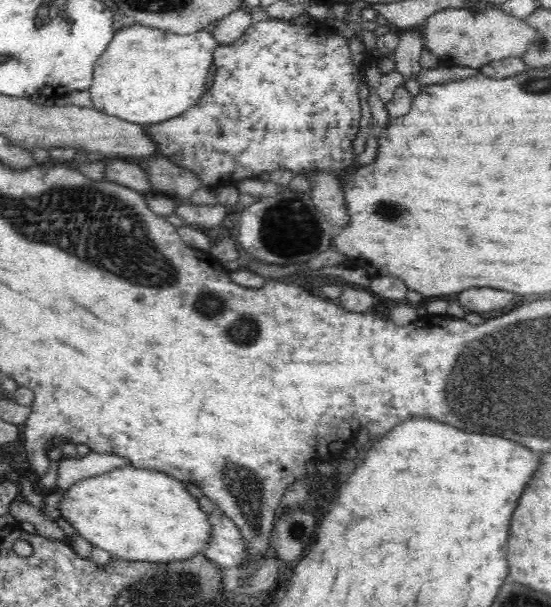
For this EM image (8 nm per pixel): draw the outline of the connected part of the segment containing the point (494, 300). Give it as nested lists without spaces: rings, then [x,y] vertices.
[[[471,288],[463,290],[457,300],[467,312],[491,312],[491,310],[503,310],[509,302],[513,302],[513,292],[501,292],[493,288]]]

